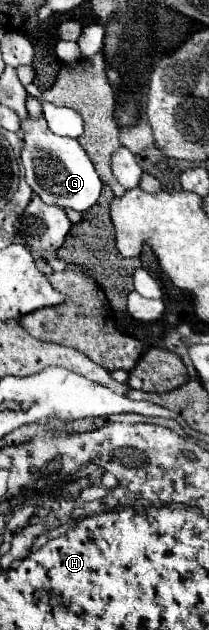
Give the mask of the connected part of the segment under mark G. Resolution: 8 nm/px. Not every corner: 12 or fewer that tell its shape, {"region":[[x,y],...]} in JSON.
{"region":[[20,122],[28,186],[84,212],[102,182],[78,140]]}

